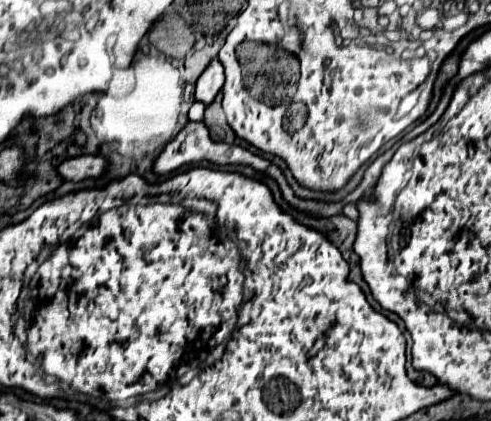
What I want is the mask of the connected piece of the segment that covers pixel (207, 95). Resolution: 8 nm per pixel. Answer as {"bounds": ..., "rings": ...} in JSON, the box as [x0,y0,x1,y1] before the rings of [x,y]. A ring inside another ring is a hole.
{"bounds":[196,59,224,105],"rings":[[[212,59],[196,83],[196,99],[210,105],[224,85],[224,69],[218,59]]]}

